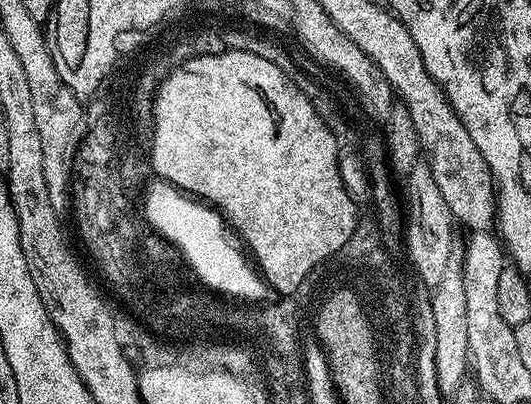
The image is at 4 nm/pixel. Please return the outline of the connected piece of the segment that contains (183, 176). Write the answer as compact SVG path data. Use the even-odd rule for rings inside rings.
M219 50L215 55L196 56L181 66L174 68L165 80L159 84L153 101L153 138L150 141L148 160L155 176L170 175L170 179L178 179L182 187L194 187L194 191L202 191L202 195L210 195L210 199L218 199L226 211L230 211L230 219L242 227L242 235L250 239L250 247L258 251L258 259L262 259L262 267L266 267L266 275L282 287L282 296L293 296L300 273L305 273L306 266L315 257L321 257L328 249L338 247L338 242L346 239L348 225L354 224L354 207L349 207L348 189L341 187L338 174L341 169L336 162L336 142L329 125L318 116L312 105L310 96L301 91L289 79L279 72L272 61L260 57L251 51Z

